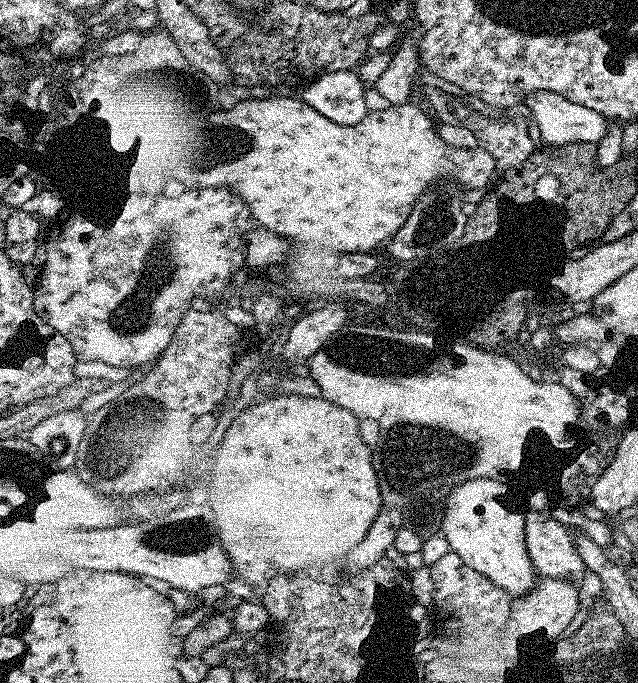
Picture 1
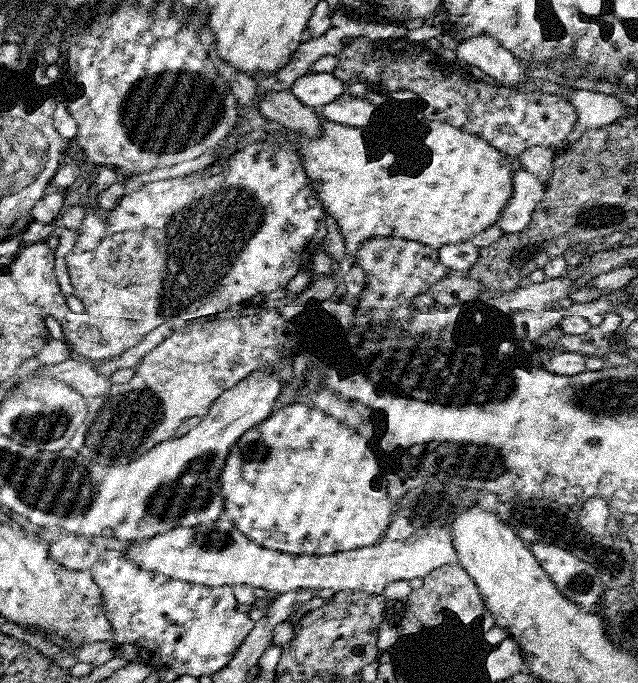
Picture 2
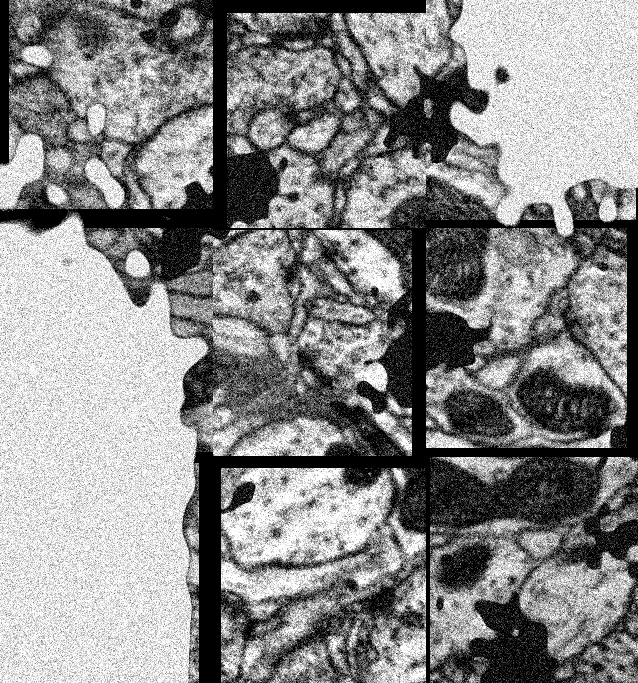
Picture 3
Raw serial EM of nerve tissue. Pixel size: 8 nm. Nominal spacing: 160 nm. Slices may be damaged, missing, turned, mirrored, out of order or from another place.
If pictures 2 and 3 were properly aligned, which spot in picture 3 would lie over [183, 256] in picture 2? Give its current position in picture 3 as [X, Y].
[460, 248]

